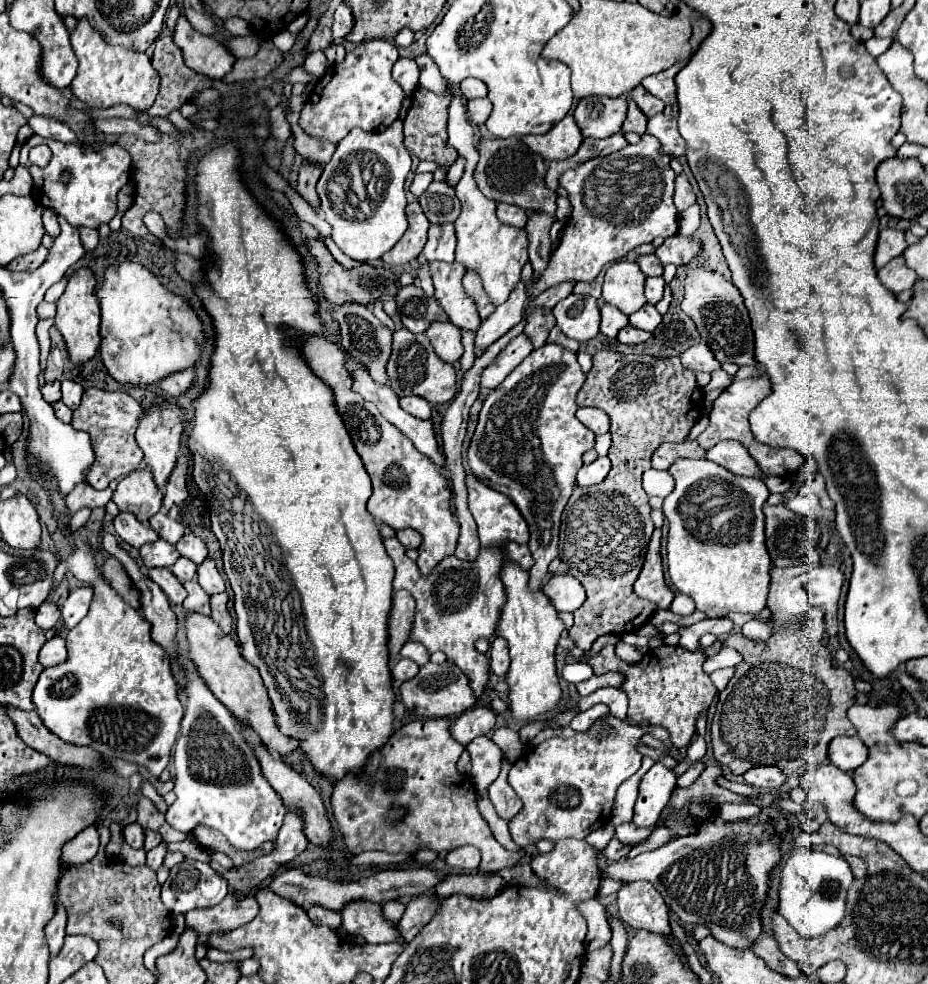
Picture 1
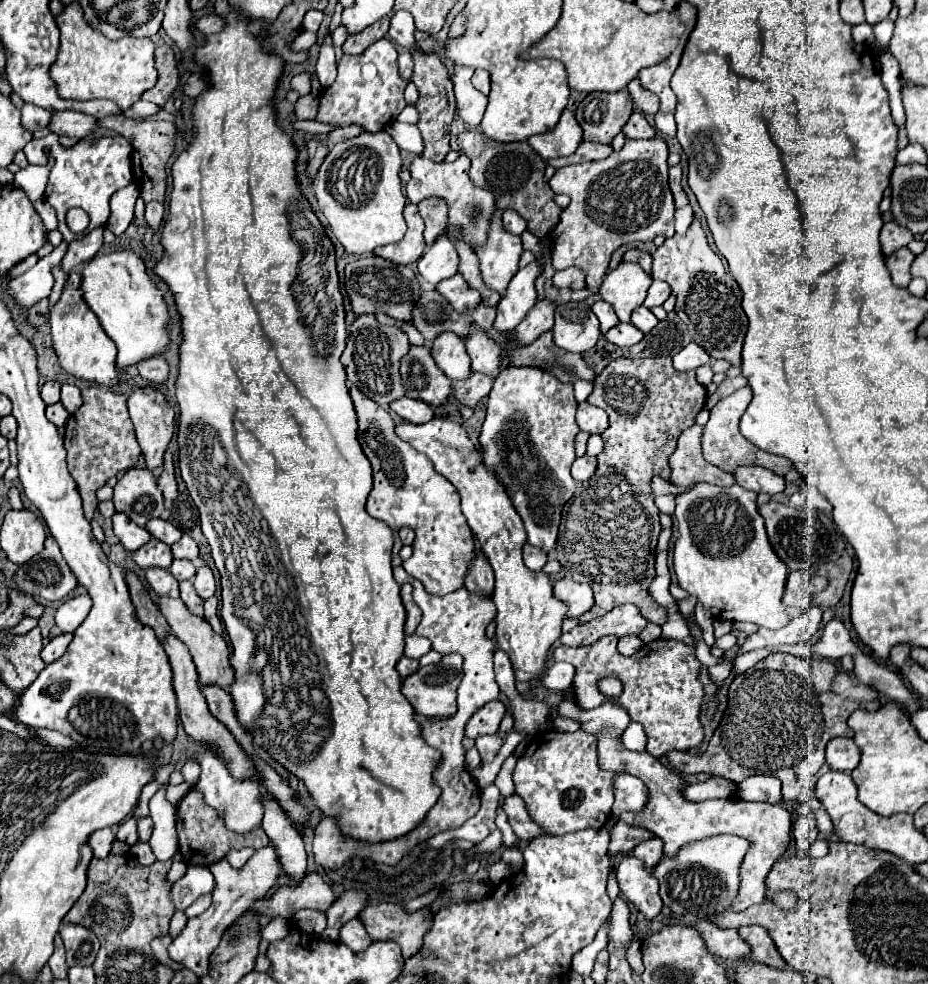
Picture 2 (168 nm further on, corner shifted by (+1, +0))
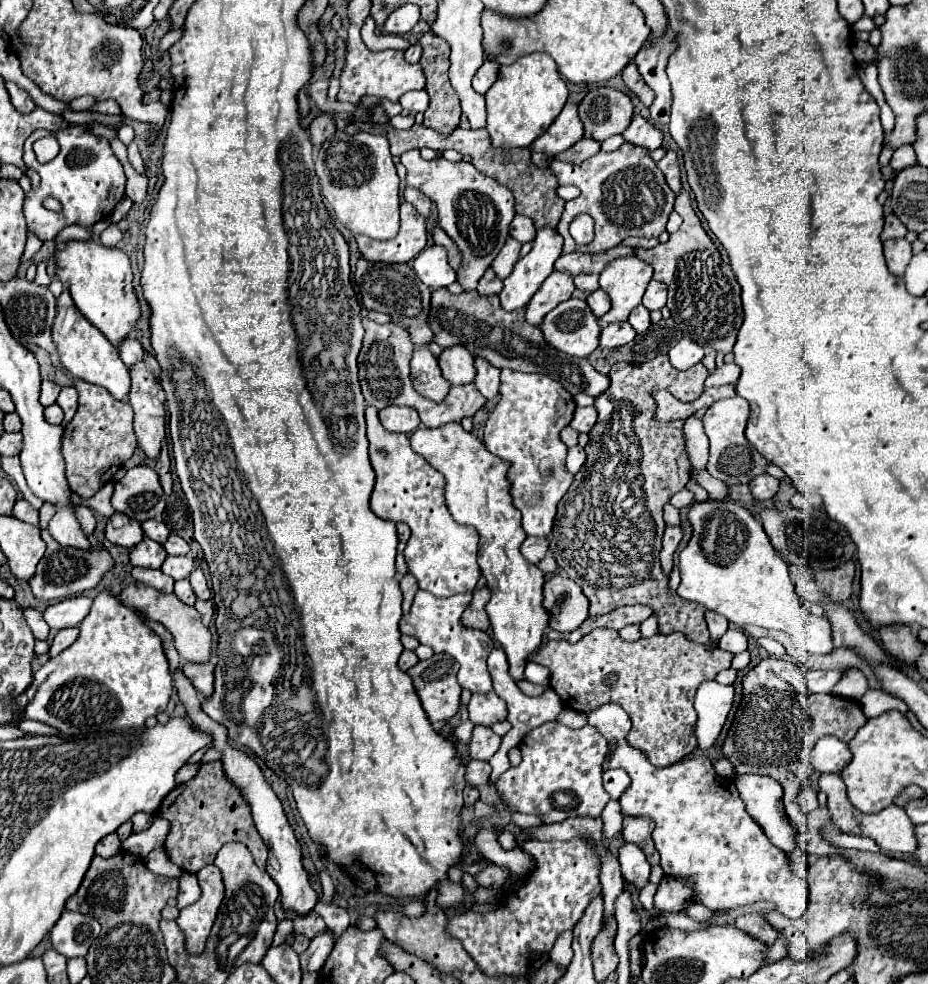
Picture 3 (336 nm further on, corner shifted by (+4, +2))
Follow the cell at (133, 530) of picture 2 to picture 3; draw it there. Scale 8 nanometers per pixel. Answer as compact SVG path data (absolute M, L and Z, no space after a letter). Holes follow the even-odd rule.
M115 513L107 521L105 537L115 545L131 549L143 539L143 529L141 529L139 521L131 519L131 517L123 515L123 513Z

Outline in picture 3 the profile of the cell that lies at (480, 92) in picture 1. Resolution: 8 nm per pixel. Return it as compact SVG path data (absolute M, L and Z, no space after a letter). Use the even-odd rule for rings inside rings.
M485 61L483 67L479 67L479 71L477 71L475 77L473 77L473 89L475 89L477 93L485 95L487 89L495 83L495 79L497 79L497 75L499 75L499 67L501 67L501 65L495 63L495 61Z

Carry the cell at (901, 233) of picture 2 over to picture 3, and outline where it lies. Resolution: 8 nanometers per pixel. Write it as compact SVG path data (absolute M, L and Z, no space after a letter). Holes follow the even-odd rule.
M887 215L885 217L885 227L883 227L883 233L881 233L881 241L887 241L887 239L897 239L897 237L905 237L907 233L907 227L899 221L897 215Z

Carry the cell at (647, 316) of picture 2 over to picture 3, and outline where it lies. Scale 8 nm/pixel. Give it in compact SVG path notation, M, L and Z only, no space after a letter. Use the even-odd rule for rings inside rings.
M643 305L635 307L633 313L629 315L629 323L631 323L631 327L633 327L637 333L645 333L645 331L649 329L649 325L651 325L651 321L649 321L649 311L647 311Z

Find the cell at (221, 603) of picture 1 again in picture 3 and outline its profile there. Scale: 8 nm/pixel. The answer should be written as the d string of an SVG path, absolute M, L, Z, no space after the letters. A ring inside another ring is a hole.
M197 599L197 601L195 601L195 609L201 613L201 621L203 621L205 625L209 625L209 621L211 621L211 617L213 617L213 603L211 603L211 601L201 601L201 599Z

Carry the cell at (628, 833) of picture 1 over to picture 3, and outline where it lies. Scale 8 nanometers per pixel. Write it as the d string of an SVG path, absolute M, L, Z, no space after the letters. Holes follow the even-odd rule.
M717 681L701 683L695 695L695 709L699 713L695 737L699 753L695 759L679 761L665 769L657 769L639 749L625 743L631 719L623 707L607 703L585 715L589 725L603 731L609 743L617 743L617 749L605 759L603 767L621 767L629 773L631 785L619 797L621 811L623 815L651 817L655 821L651 837L667 877L693 883L695 899L713 911L769 899L777 905L781 915L799 919L809 905L809 887L805 879L791 871L787 855L765 837L763 829L745 811L737 787L731 785L731 779L719 777L707 757L707 751L715 745L727 721L733 699L733 687L719 685Z

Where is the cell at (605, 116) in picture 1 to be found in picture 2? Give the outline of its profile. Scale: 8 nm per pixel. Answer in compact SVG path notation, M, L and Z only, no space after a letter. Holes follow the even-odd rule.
M626 89L616 93L588 93L576 109L576 121L584 131L584 139L598 143L610 143L630 115L632 97Z

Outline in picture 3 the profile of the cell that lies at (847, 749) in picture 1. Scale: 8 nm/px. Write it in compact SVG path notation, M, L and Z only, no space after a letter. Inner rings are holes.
M833 737L819 739L809 753L811 767L819 773L841 773L841 769L845 769L851 763L851 759L853 755L849 747Z

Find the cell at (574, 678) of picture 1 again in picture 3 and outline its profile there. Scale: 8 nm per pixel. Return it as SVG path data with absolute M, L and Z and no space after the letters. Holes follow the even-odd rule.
M533 661L527 663L525 677L527 677L527 681L531 681L535 685L549 685L549 669L541 667L541 665L533 663Z

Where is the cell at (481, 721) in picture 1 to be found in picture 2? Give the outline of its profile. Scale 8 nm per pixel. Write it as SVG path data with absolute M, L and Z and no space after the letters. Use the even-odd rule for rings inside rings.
M494 699L490 703L486 703L482 709L478 709L470 721L466 723L466 737L470 739L476 739L480 735L488 735L488 733L496 733L498 731L498 725L504 717L506 709L502 705L502 701Z

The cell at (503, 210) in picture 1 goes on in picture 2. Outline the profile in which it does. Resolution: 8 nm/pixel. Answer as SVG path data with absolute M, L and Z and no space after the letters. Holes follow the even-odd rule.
M506 209L502 213L502 221L504 221L504 227L514 233L514 235L522 235L522 231L526 229L526 221L522 219L522 215L514 209Z

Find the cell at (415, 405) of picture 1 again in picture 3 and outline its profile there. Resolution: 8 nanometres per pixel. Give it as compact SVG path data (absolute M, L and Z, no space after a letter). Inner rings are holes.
M395 405L381 409L379 419L381 419L381 425L387 431L391 431L391 433L407 433L407 435L411 435L421 423L415 409L395 407Z

